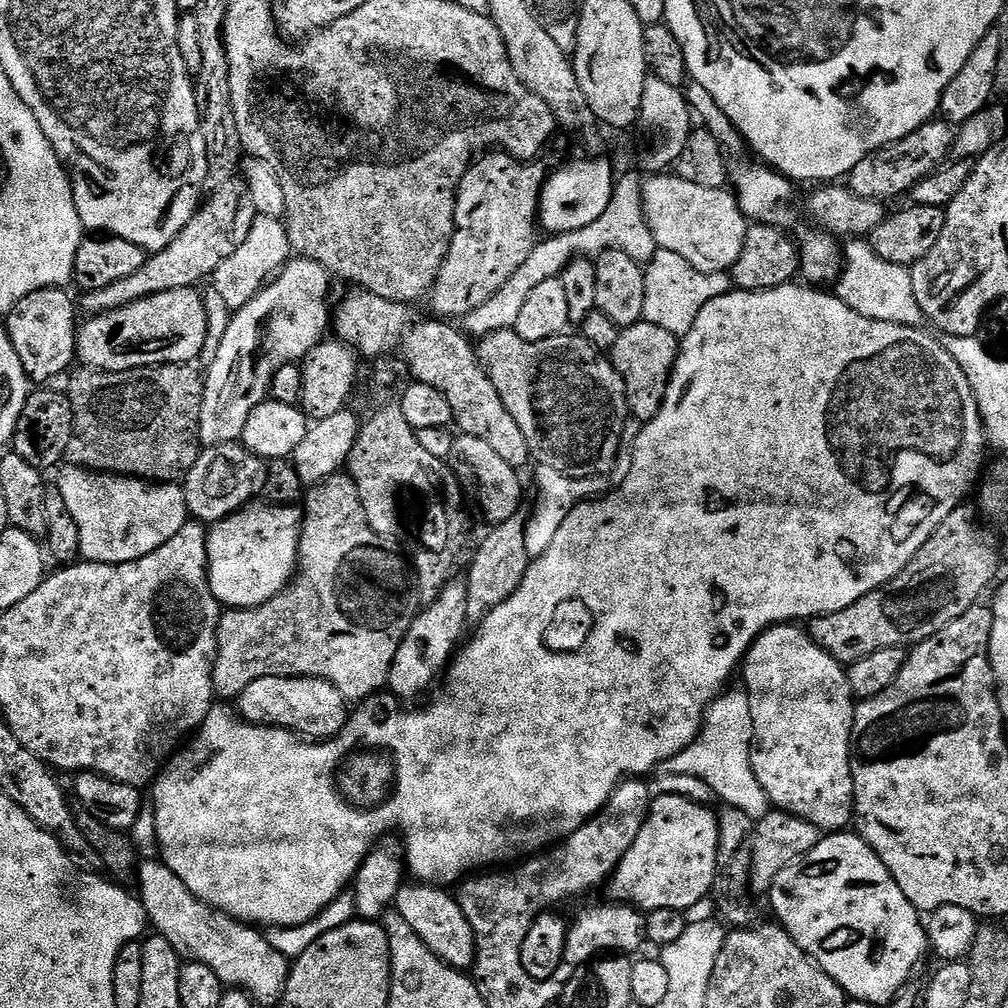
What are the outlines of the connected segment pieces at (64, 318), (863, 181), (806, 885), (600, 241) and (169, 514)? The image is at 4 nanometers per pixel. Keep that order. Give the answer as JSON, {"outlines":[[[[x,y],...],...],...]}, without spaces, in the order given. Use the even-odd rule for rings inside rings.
{"outlines":[[[[43,288],[28,294],[7,313],[4,327],[10,334],[14,350],[25,372],[33,382],[46,384],[58,373],[67,371],[76,355],[76,310],[67,291],[61,288]]],[[[933,118],[918,130],[911,132],[906,138],[888,144],[877,152],[871,152],[862,158],[852,172],[846,177],[846,187],[858,198],[870,198],[881,202],[889,202],[895,196],[907,197],[912,188],[922,182],[929,173],[941,167],[940,159],[949,155],[952,144],[956,140],[957,129],[943,118]]],[[[845,830],[825,835],[800,860],[794,861],[778,878],[774,878],[770,893],[775,919],[798,942],[798,946],[834,982],[838,982],[845,997],[861,1000],[869,1006],[891,1005],[905,984],[913,979],[912,971],[924,955],[929,955],[928,933],[921,913],[902,894],[902,886],[878,858],[878,854],[855,831]]],[[[624,176],[621,180],[619,177],[615,181],[610,202],[602,218],[598,218],[598,222],[582,230],[552,234],[544,238],[548,240],[541,239],[536,249],[526,258],[526,262],[522,262],[518,270],[514,270],[512,277],[491,298],[482,302],[482,306],[470,310],[470,314],[463,316],[463,331],[473,337],[483,338],[488,333],[497,332],[503,328],[515,329],[518,322],[518,310],[522,310],[522,302],[526,302],[530,290],[534,290],[538,282],[557,279],[573,254],[580,258],[595,258],[608,248],[613,248],[630,254],[630,258],[634,258],[637,264],[646,265],[657,252],[657,247],[654,234],[644,217],[641,187],[641,177]]],[[[64,466],[59,469],[60,477],[54,487],[62,494],[66,507],[74,522],[78,522],[80,555],[93,564],[121,564],[134,562],[170,542],[184,524],[189,523],[188,507],[184,489],[179,483],[157,484],[150,480],[138,480],[135,476],[118,476],[115,472],[91,472],[89,468]]]]}

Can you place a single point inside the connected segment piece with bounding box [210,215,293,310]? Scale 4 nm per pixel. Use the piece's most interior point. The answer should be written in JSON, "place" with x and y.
{"place":[264,249]}

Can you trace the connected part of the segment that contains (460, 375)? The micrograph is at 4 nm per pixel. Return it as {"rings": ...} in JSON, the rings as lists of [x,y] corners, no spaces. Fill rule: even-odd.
{"rings":[[[352,290],[337,308],[335,305],[335,339],[356,349],[364,358],[400,352],[401,358],[408,363],[408,372],[412,375],[409,377],[415,383],[432,386],[446,398],[452,411],[452,424],[460,427],[463,435],[487,442],[505,462],[510,462],[512,468],[524,470],[532,460],[532,451],[526,446],[526,437],[518,422],[514,422],[510,410],[502,406],[494,384],[484,373],[473,341],[459,327],[451,328],[447,319],[420,320],[416,310],[407,304],[378,298],[373,292]]]}

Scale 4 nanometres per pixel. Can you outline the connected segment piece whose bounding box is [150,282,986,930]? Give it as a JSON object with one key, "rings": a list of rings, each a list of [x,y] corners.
{"rings":[[[793,282],[784,284],[781,288],[771,288],[765,292],[731,290],[724,296],[716,297],[707,302],[706,306],[702,307],[701,312],[694,318],[689,332],[680,340],[680,353],[676,355],[676,365],[672,368],[672,374],[668,377],[668,383],[664,386],[660,409],[654,414],[652,420],[647,421],[641,427],[644,429],[637,434],[636,441],[632,444],[632,469],[625,474],[624,481],[617,488],[615,485],[607,494],[583,501],[577,508],[570,510],[570,514],[566,514],[566,520],[562,522],[562,526],[554,534],[554,540],[550,542],[550,546],[546,546],[546,550],[529,563],[526,574],[520,579],[519,586],[504,602],[486,613],[484,619],[475,625],[476,633],[472,637],[469,635],[463,647],[453,655],[442,680],[444,689],[425,708],[416,708],[413,712],[407,712],[404,709],[407,707],[397,697],[391,694],[377,694],[371,696],[369,700],[359,701],[351,709],[349,718],[338,735],[332,736],[328,740],[313,742],[285,728],[272,728],[269,724],[250,724],[247,720],[240,719],[231,707],[212,707],[195,735],[165,763],[163,768],[159,769],[158,775],[150,788],[150,791],[152,791],[150,804],[156,813],[156,842],[159,855],[162,857],[164,864],[170,866],[170,870],[174,870],[174,874],[178,874],[178,878],[182,878],[182,882],[186,884],[186,890],[190,890],[190,894],[194,894],[199,900],[206,902],[212,908],[217,908],[219,912],[224,912],[228,916],[234,917],[235,920],[241,920],[244,924],[259,926],[264,930],[292,928],[311,922],[324,908],[330,906],[355,880],[356,871],[364,865],[364,859],[368,857],[368,853],[380,843],[383,837],[389,834],[399,833],[402,837],[402,859],[411,879],[421,884],[433,886],[459,885],[469,874],[475,873],[477,870],[491,869],[488,868],[491,864],[504,866],[507,865],[504,864],[507,860],[520,860],[523,856],[532,856],[535,852],[542,851],[547,844],[553,843],[552,845],[555,845],[557,842],[567,841],[569,836],[573,836],[583,824],[588,823],[603,808],[612,791],[618,787],[622,780],[647,777],[647,772],[654,771],[659,764],[661,766],[667,765],[670,758],[674,758],[682,750],[686,750],[693,744],[696,735],[700,732],[700,727],[704,725],[704,713],[708,711],[712,701],[729,687],[730,681],[728,679],[735,672],[737,675],[744,655],[748,653],[749,646],[764,631],[776,624],[808,622],[811,621],[813,616],[825,616],[831,612],[846,610],[846,606],[858,602],[858,598],[878,590],[883,584],[890,582],[898,574],[902,574],[902,570],[911,562],[914,554],[918,554],[918,550],[922,550],[922,546],[930,538],[930,534],[934,534],[934,530],[938,530],[941,522],[955,508],[960,507],[968,500],[967,496],[971,492],[973,495],[974,489],[979,485],[982,473],[985,471],[984,448],[986,449],[986,437],[984,435],[984,424],[980,421],[980,411],[976,405],[972,387],[966,378],[966,374],[962,374],[958,362],[954,362],[952,355],[945,350],[943,343],[935,335],[932,335],[933,337],[927,336],[927,331],[907,328],[901,324],[871,320],[854,310],[850,310],[850,306],[846,306],[846,302],[842,302],[840,297],[831,291],[817,290],[812,286],[799,288],[798,285],[799,283]]]}

